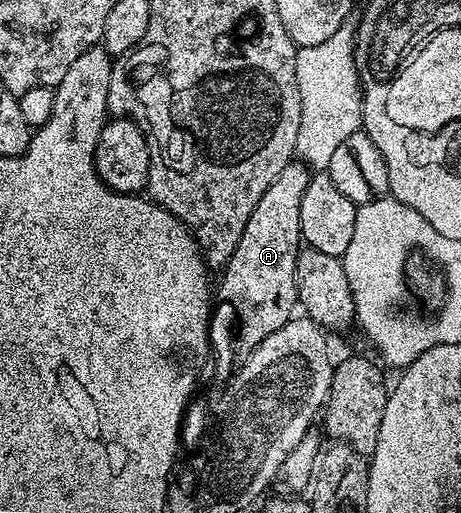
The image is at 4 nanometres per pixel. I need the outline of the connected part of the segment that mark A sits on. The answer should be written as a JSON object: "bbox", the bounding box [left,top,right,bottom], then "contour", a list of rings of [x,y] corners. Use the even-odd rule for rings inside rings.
{"bbox":[217,160,312,360],"contour":[[[293,160],[281,168],[281,176],[269,184],[265,196],[257,200],[257,208],[253,208],[253,216],[249,216],[249,224],[245,224],[245,232],[241,232],[241,240],[237,240],[237,248],[233,248],[233,256],[222,267],[220,278],[217,278],[217,298],[224,302],[235,313],[235,322],[239,327],[235,330],[236,359],[242,360],[253,353],[257,344],[265,340],[265,336],[273,336],[277,328],[281,328],[296,313],[298,303],[297,282],[294,269],[301,251],[301,199],[305,197],[305,188],[309,188],[312,171],[306,162]]]}

